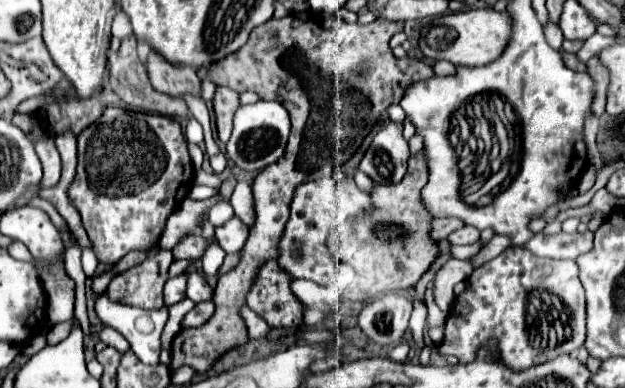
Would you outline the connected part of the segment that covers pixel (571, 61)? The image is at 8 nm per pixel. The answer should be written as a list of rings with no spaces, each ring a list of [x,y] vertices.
[[[560,48],[560,54],[562,54],[562,60],[564,60],[564,64],[566,64],[568,68],[572,68],[572,70],[576,70],[576,72],[586,72],[586,66],[584,66],[574,54],[568,54],[568,52],[564,52],[562,48]]]

